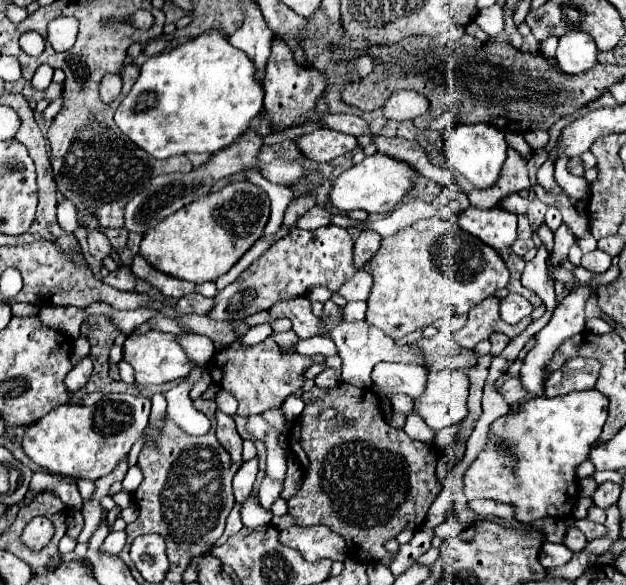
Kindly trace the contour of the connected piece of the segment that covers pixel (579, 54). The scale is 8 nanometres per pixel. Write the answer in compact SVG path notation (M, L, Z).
M569 32L561 36L559 48L557 48L557 62L563 72L567 74L581 74L591 70L597 60L597 44L595 40L585 32Z

